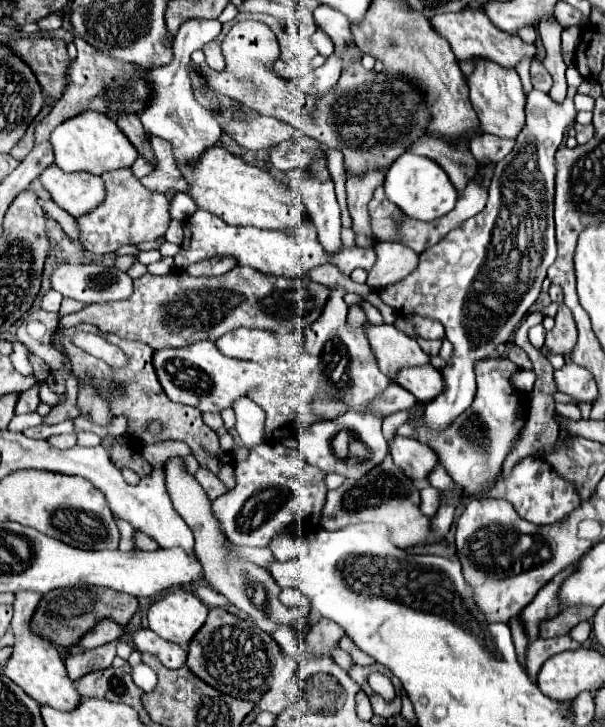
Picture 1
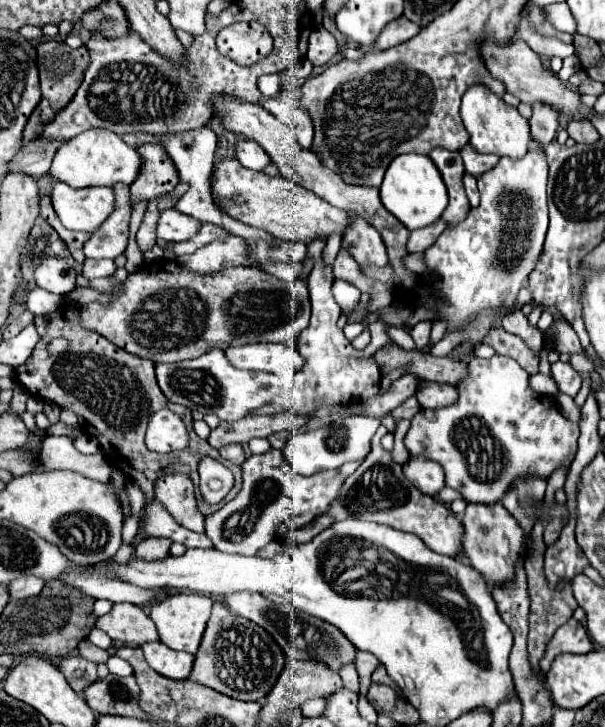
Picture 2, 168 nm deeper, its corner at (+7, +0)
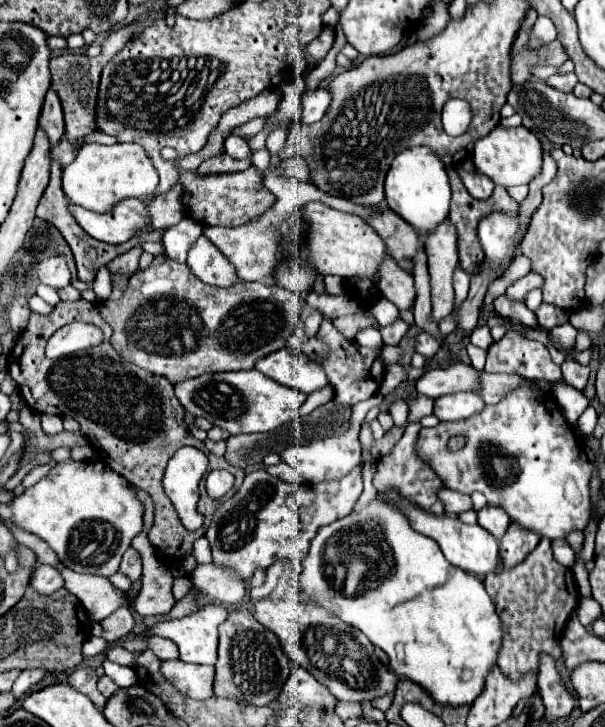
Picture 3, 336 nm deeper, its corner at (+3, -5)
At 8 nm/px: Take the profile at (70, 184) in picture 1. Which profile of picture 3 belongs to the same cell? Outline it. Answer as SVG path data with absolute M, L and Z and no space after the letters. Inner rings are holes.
M123 199L113 211L105 213L93 213L71 203L69 213L85 233L103 243L125 243L147 221L147 209L141 199Z

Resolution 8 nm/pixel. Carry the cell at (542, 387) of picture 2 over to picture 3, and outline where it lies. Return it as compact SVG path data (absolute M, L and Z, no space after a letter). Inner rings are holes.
M563 381L553 383L553 395L555 395L555 399L557 399L563 415L567 417L567 421L569 421L571 425L577 423L581 411L585 411L585 407L589 405L589 401L587 401L587 397L585 397L583 393L575 391L573 387L569 387L569 385L563 383Z

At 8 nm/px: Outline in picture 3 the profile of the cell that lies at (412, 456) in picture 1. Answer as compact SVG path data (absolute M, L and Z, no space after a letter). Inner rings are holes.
M441 487L441 491L437 491L437 497L441 497L441 503L445 507L447 515L459 515L461 511L471 509L471 499L465 493L457 493L449 487Z

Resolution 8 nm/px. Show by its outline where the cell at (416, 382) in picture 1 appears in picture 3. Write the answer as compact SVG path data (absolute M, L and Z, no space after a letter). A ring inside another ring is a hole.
M451 393L435 401L433 415L439 421L457 421L479 413L483 407L485 403L475 393Z

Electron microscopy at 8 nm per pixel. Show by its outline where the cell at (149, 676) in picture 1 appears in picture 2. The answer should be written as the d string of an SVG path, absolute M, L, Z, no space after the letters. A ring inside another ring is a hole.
M111 656L111 658L107 660L107 666L109 666L109 672L113 672L113 674L119 674L119 676L133 676L133 670L131 670L129 662L119 660L117 656Z

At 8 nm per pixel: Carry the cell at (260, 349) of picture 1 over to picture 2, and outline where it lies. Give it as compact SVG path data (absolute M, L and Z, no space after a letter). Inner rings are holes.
M247 344L227 348L225 354L237 368L263 370L271 374L295 374L305 366L305 360L291 344Z

